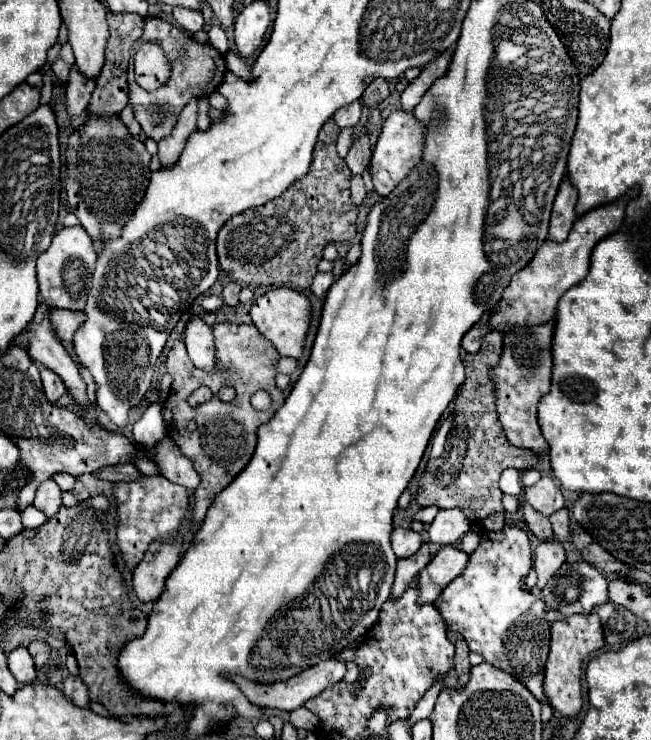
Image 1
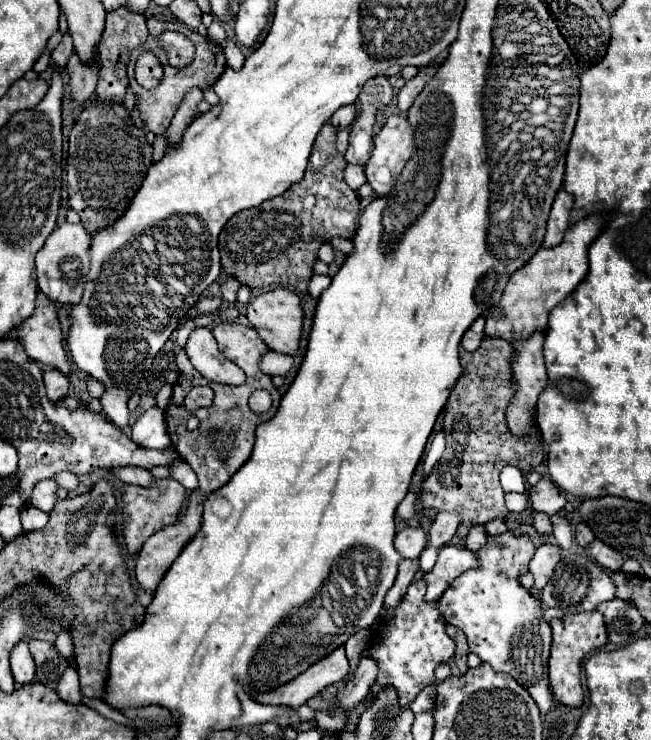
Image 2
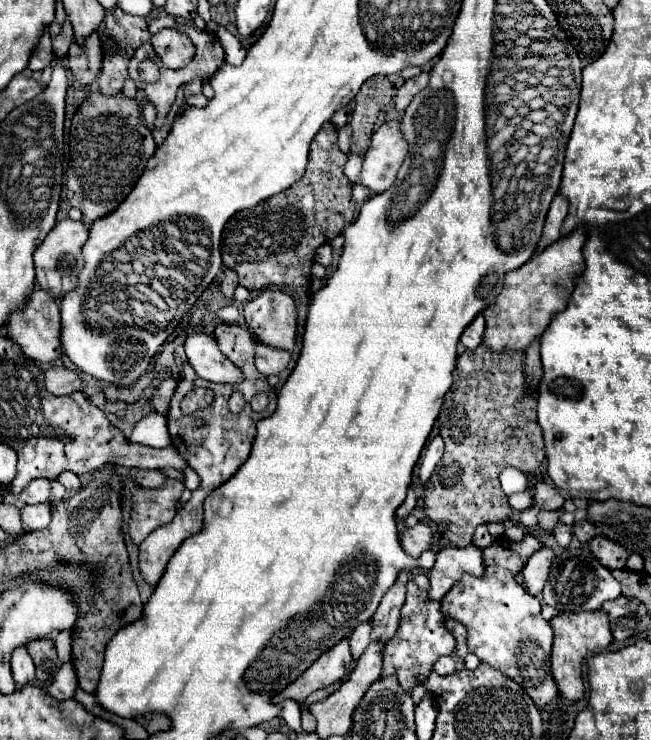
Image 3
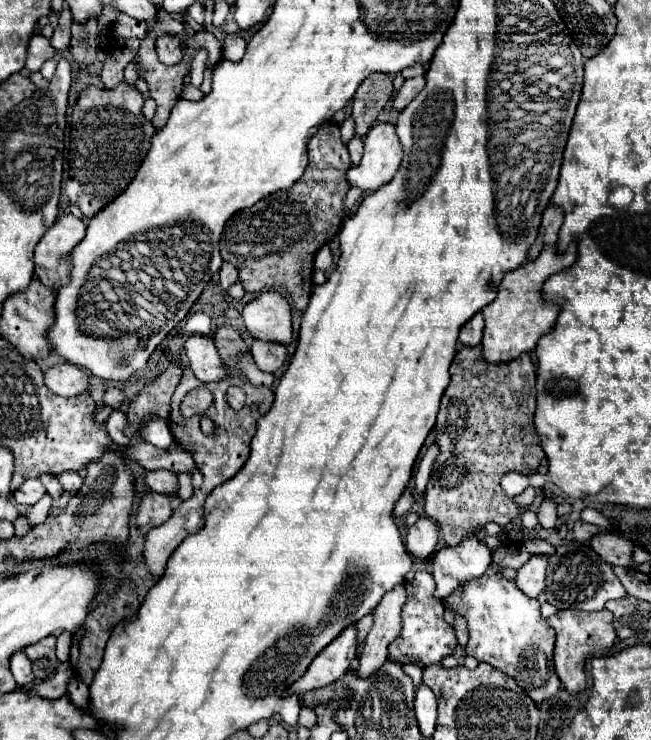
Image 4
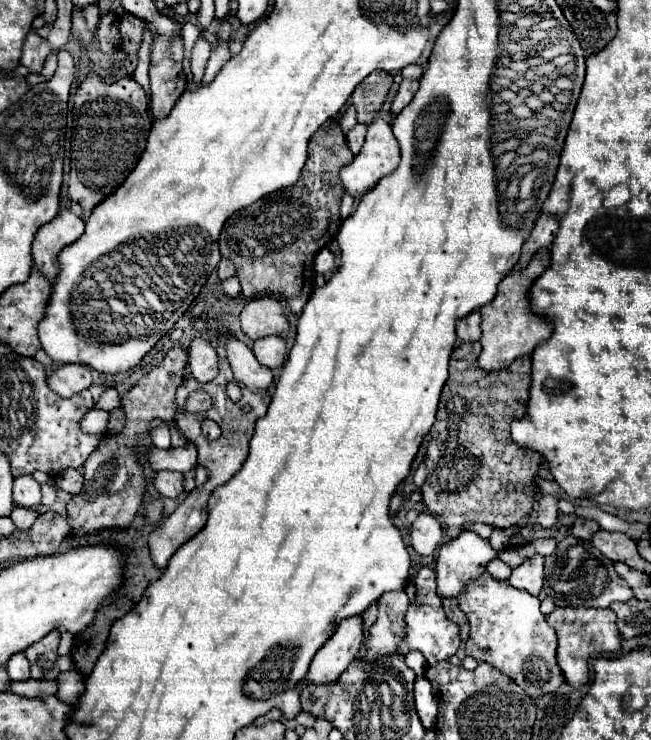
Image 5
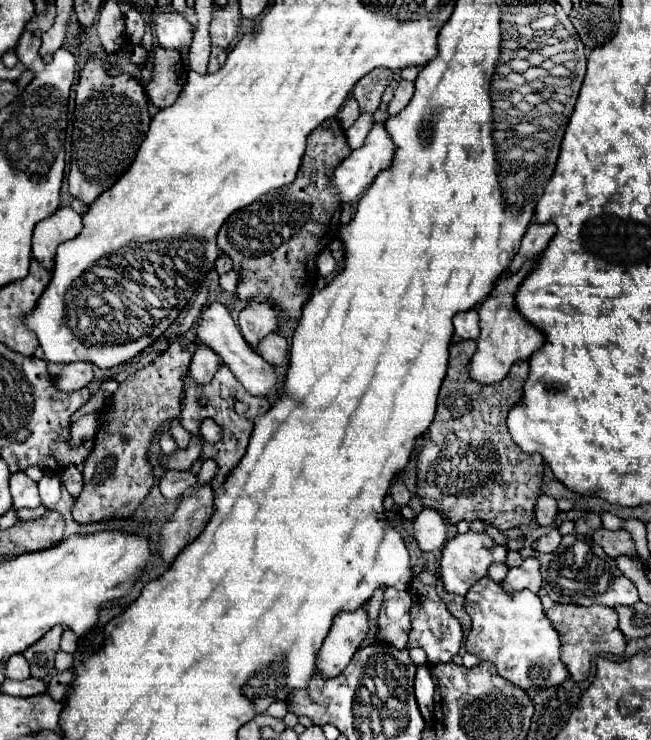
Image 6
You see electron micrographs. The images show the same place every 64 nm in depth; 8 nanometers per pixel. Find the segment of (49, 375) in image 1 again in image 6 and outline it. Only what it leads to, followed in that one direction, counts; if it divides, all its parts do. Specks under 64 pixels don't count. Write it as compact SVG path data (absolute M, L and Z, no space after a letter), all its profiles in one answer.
M70 362L62 368L58 376L58 388L64 392L74 392L90 384L94 376L94 366L90 362Z

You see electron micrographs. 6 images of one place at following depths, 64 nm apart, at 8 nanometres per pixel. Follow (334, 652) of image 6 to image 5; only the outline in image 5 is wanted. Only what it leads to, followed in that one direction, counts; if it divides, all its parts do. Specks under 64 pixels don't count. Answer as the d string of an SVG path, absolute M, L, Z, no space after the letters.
M350 616L340 620L336 632L328 638L328 642L316 652L308 676L304 684L328 684L340 678L346 666L358 656L364 640L364 624L362 616Z

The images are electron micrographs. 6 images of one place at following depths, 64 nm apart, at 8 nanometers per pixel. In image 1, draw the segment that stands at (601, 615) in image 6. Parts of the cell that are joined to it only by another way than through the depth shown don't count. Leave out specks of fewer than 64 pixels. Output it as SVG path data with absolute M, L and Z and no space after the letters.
M574 614L570 618L552 622L552 644L544 672L544 694L548 702L564 716L576 716L582 708L582 662L604 646L604 632L596 614Z

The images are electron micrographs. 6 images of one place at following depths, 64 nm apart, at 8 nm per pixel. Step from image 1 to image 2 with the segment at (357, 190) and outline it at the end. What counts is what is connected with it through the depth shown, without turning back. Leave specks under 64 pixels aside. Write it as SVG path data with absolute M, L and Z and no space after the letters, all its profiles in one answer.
M348 164L346 170L344 170L344 180L348 182L348 186L350 186L354 192L366 182L362 170L364 170L364 168L362 168L360 164Z

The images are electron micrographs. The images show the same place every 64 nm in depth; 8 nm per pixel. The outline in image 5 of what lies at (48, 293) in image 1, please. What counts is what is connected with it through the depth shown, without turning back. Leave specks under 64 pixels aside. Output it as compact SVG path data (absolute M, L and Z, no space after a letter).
M60 210L54 220L44 224L32 242L34 266L50 280L58 276L58 252L78 240L84 232L84 220L70 210Z

